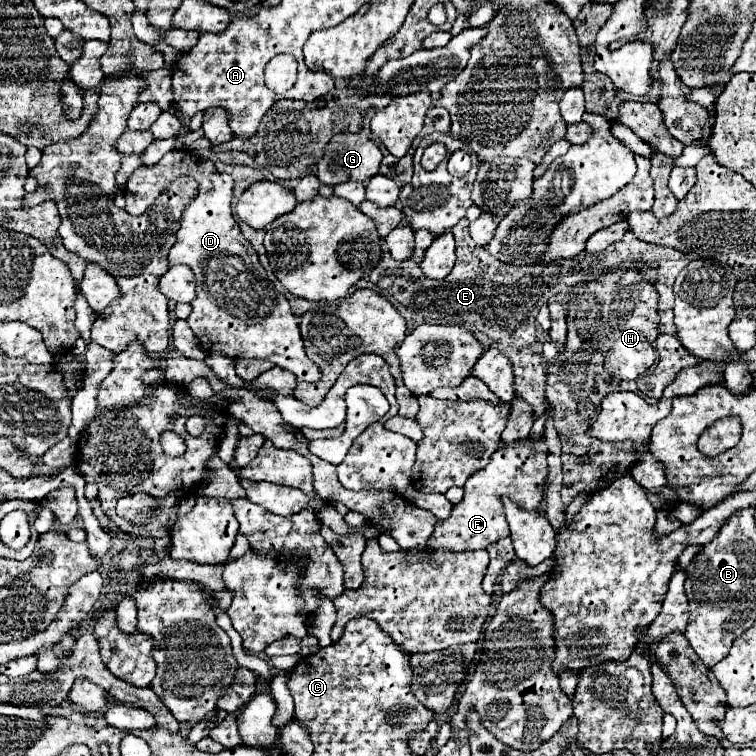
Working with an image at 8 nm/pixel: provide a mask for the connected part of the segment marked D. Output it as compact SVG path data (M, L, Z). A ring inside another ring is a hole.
M172 151L162 157L162 161L154 167L138 167L124 189L126 195L126 211L134 216L143 214L151 206L156 198L166 189L170 181L174 181L180 175L192 175L200 183L198 197L186 207L182 215L182 227L178 231L178 243L170 249L170 263L184 263L194 271L196 277L196 297L190 303L192 313L188 315L188 325L198 337L204 351L222 353L232 359L268 359L274 365L292 371L302 381L318 381L322 377L320 369L306 357L300 329L298 329L298 317L292 315L288 299L274 289L274 285L268 281L264 267L258 261L258 253L250 245L250 241L244 239L236 219L232 217L230 201L232 201L232 187L234 179L226 173L218 173L212 161L200 161L194 155L186 151Z

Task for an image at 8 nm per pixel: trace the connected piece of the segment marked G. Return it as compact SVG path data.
M338 133L324 147L324 155L318 161L318 179L324 185L332 185L332 187L338 183L344 183L344 181L366 183L368 179L372 179L378 173L380 161L382 161L382 151L366 135L362 135L362 133L358 133L358 135Z

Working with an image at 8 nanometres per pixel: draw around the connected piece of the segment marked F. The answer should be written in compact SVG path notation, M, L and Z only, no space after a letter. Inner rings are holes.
M528 437L526 443L500 447L492 455L490 463L468 479L464 487L464 499L462 503L454 505L450 519L436 523L436 529L428 539L428 547L450 551L474 551L486 549L490 543L508 537L510 531L504 517L504 501L510 499L528 511L534 511L540 505L544 497L544 481L548 475L546 455L548 443L544 441L544 437L540 441ZM520 459L530 459L530 465Z

